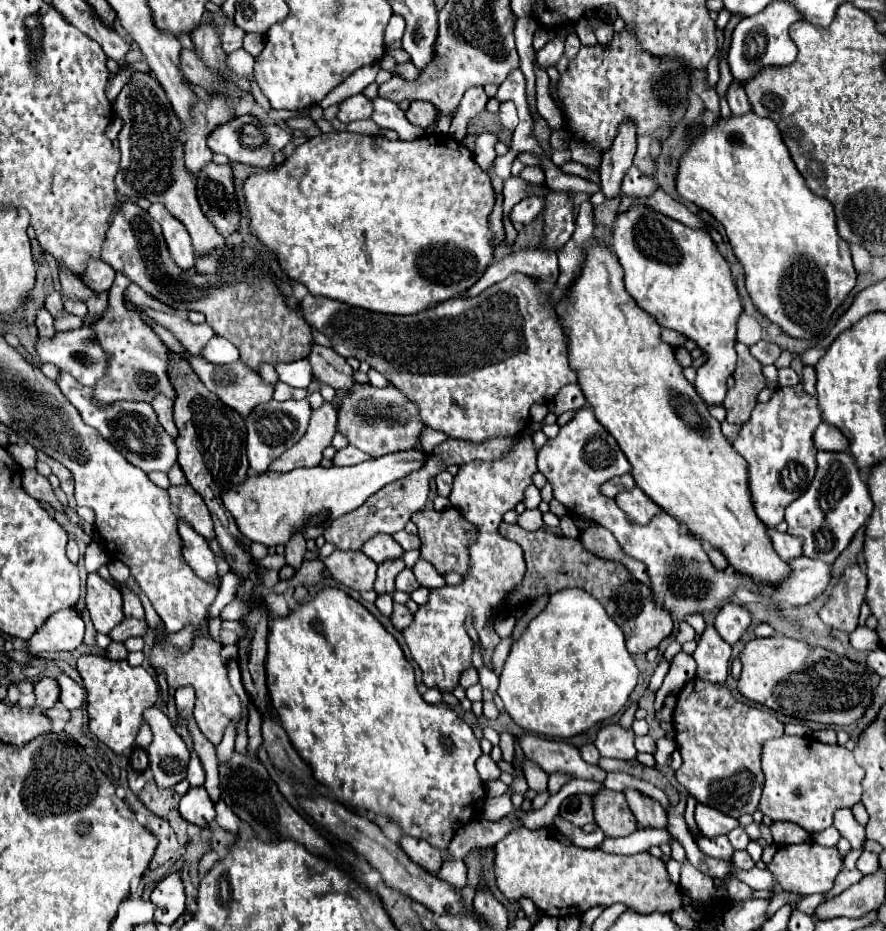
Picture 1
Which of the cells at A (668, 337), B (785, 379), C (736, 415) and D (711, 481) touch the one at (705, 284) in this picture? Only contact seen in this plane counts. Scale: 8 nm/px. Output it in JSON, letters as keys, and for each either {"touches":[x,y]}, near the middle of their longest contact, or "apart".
{"A":{"touches":[676,331]},"B":"apart","C":{"touches":[736,358]},"D":{"touches":[629,292]}}

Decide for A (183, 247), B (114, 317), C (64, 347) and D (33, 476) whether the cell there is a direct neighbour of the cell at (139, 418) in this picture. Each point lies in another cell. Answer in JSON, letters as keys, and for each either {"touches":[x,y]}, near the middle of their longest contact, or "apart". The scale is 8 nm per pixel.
{"A":"apart","B":{"touches":[115,401]},"C":{"touches":[75,378]},"D":"apart"}

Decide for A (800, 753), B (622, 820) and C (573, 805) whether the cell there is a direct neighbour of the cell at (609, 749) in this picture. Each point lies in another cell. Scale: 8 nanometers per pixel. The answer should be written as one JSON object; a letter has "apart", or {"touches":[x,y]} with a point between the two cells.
{"A":"apart","B":"apart","C":"apart"}

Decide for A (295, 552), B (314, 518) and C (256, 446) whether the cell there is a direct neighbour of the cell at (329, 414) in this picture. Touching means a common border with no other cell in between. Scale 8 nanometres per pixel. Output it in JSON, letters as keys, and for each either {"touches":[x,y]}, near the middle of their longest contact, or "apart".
{"A":"apart","B":{"touches":[293,469]},"C":{"touches":[273,461]}}

